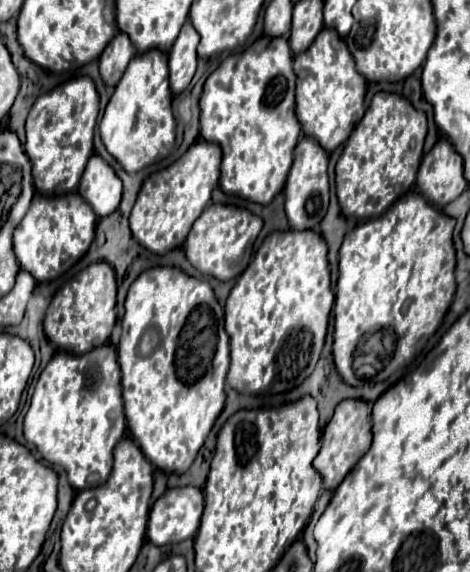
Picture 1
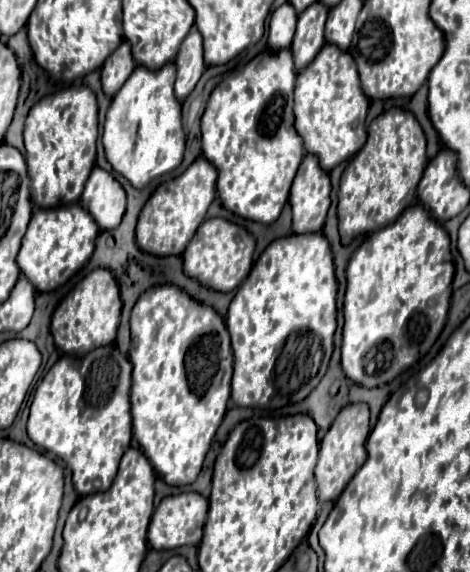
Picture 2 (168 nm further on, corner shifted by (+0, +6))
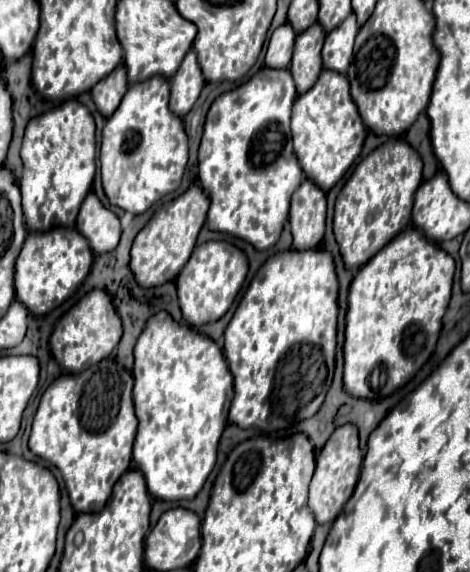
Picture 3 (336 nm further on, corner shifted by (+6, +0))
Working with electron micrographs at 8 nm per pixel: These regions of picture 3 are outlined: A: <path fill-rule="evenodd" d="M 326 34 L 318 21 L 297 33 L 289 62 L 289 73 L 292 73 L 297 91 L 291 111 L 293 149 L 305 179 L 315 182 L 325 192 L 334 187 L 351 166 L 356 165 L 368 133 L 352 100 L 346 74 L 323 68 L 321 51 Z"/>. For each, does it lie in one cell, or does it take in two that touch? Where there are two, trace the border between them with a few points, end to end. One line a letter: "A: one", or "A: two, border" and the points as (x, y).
A: two, border (323, 68), (311, 87), (297, 95)

